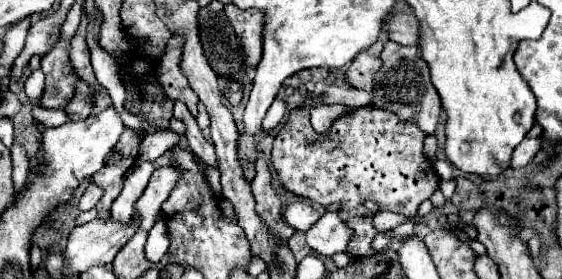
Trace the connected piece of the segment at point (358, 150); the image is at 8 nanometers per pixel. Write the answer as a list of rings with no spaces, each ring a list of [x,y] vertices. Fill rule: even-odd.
[[[323,95],[311,97],[305,105],[299,105],[289,113],[287,123],[273,141],[273,167],[287,191],[307,197],[323,207],[341,203],[343,207],[339,215],[343,215],[355,231],[349,253],[371,257],[375,255],[371,243],[377,229],[373,225],[375,213],[369,211],[365,203],[377,203],[379,211],[415,215],[419,205],[439,187],[433,161],[423,155],[423,141],[427,135],[411,119],[401,121],[391,111],[363,105],[349,109],[345,115],[335,119],[331,135],[323,137],[309,121],[309,111],[315,103],[323,103]]]

